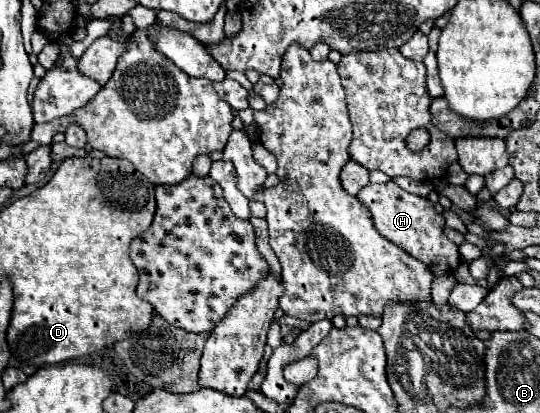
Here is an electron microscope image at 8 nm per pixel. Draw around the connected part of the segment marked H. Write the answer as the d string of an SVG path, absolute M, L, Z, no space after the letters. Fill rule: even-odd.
M351 160L341 170L341 184L353 196L359 194L359 190L363 188L357 198L371 210L375 228L387 240L391 240L397 246L401 246L407 254L411 254L413 258L425 262L435 276L451 274L457 268L457 264L459 264L459 250L443 234L445 220L443 220L441 214L435 212L433 204L427 198L419 198L415 194L399 190L399 186L395 186L393 180L389 180L385 184L369 184L369 172L363 170L363 166L359 166L357 162L351 162Z

